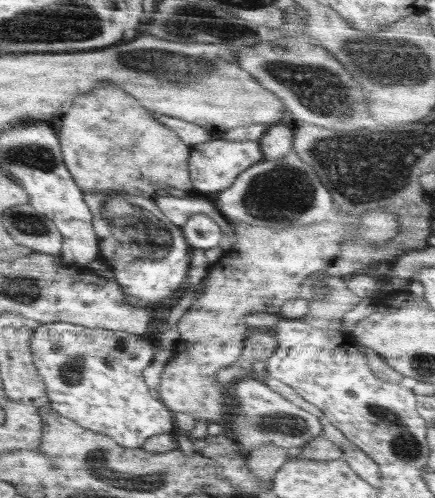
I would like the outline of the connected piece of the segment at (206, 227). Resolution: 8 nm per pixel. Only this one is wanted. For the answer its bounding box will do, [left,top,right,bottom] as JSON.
[179,213,222,250]

